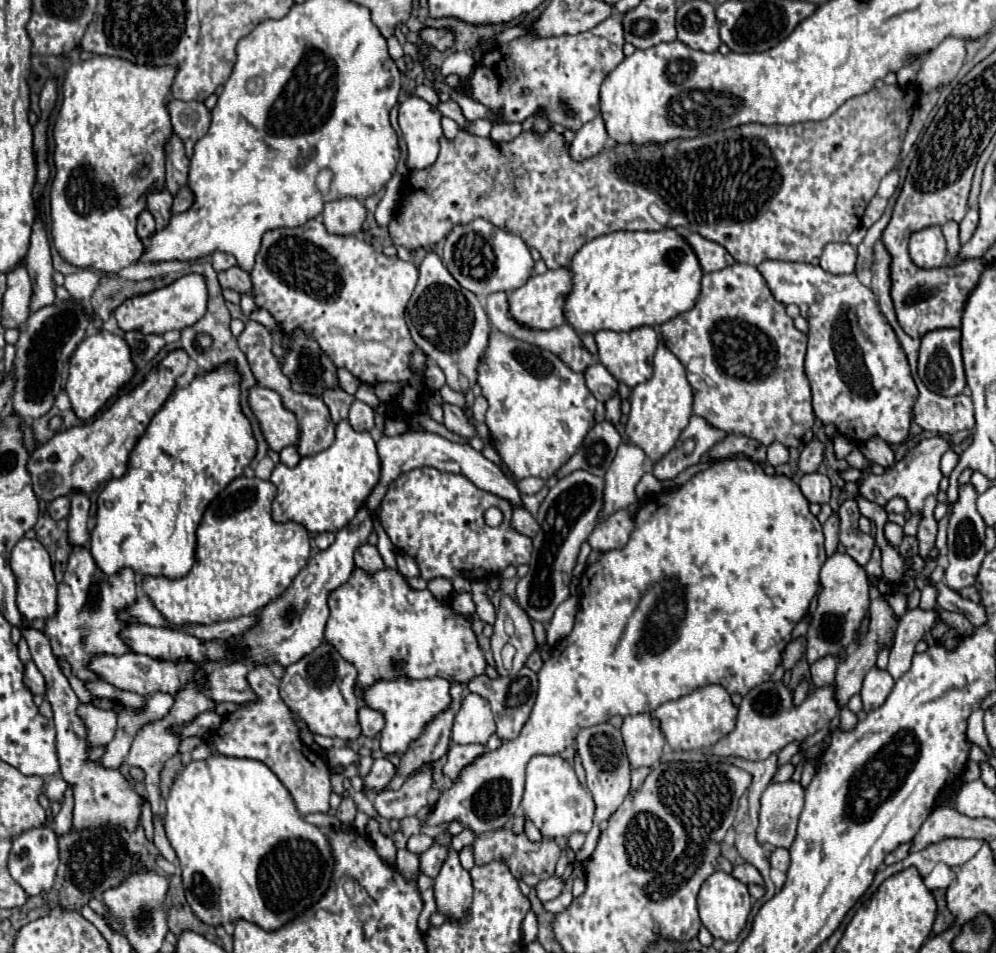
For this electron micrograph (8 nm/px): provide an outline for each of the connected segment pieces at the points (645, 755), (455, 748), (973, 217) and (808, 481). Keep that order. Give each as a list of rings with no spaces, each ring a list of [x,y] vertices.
[[[647,713],[625,717],[621,733],[631,771],[637,767],[651,767],[655,761],[659,761],[665,737],[659,733],[657,721],[653,721]]]
[[[451,745],[447,753],[447,763],[443,765],[443,775],[449,779],[455,779],[459,771],[469,765],[475,757],[485,753],[485,747],[481,745]]]
[[[969,209],[967,215],[963,217],[963,221],[959,223],[959,229],[961,229],[961,243],[967,243],[971,239],[971,235],[975,233],[977,229],[977,221],[979,221],[979,215],[975,209]]]
[[[805,473],[799,479],[799,487],[803,491],[803,495],[811,501],[811,503],[827,503],[829,495],[831,495],[831,483],[825,475],[821,473]]]

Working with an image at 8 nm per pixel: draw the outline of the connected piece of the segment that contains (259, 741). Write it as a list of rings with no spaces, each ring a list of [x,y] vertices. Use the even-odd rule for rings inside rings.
[[[255,665],[247,681],[257,699],[239,705],[239,709],[229,713],[219,729],[213,731],[211,743],[215,751],[225,757],[245,757],[265,763],[287,787],[301,815],[327,813],[331,795],[329,765],[315,749],[301,743],[295,713],[279,697],[279,679],[267,665]]]

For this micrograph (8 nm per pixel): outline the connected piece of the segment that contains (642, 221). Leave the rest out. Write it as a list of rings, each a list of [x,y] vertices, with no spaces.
[[[897,83],[883,85],[881,89],[871,89],[859,97],[845,101],[825,121],[809,121],[809,123],[797,123],[797,125],[769,125],[769,127],[767,125],[741,125],[735,129],[725,129],[725,131],[719,131],[713,135],[695,137],[695,139],[687,139],[687,141],[671,141],[667,145],[645,145],[643,149],[635,149],[635,145],[615,145],[615,147],[599,153],[599,157],[591,157],[591,161],[583,161],[583,163],[575,163],[575,161],[571,161],[571,157],[567,157],[567,147],[563,145],[563,137],[557,135],[553,129],[549,133],[545,133],[545,137],[537,137],[533,131],[527,131],[527,133],[521,133],[511,143],[495,143],[489,137],[487,139],[475,137],[475,135],[469,135],[463,129],[459,129],[459,135],[455,141],[447,141],[445,137],[441,139],[439,159],[431,169],[409,173],[407,187],[403,189],[403,195],[401,195],[401,203],[399,203],[395,215],[389,223],[389,233],[391,233],[391,239],[395,245],[403,245],[403,247],[415,251],[419,247],[435,245],[439,239],[443,239],[451,231],[451,225],[457,225],[463,221],[473,221],[475,217],[483,217],[483,219],[491,221],[493,225],[499,225],[515,235],[519,235],[529,247],[535,247],[541,253],[547,269],[559,269],[571,261],[571,257],[579,251],[579,247],[583,243],[593,241],[599,235],[613,233],[613,231],[659,231],[661,223],[657,223],[649,213],[651,205],[659,205],[669,215],[669,223],[665,227],[699,233],[705,239],[723,245],[737,263],[759,265],[765,259],[811,263],[815,257],[819,257],[823,253],[823,247],[829,241],[843,243],[857,227],[861,227],[861,217],[863,217],[869,201],[875,197],[881,179],[889,171],[893,171],[901,165],[899,153],[903,147],[905,133],[909,129],[913,107],[917,103],[917,95],[911,89],[913,87],[901,87]]]

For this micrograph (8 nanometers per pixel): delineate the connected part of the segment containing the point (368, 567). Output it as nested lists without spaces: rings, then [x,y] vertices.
[[[363,543],[357,551],[355,551],[355,567],[357,569],[363,569],[365,573],[373,575],[377,571],[383,571],[385,569],[385,563],[377,551],[377,547],[369,545],[369,543]]]

